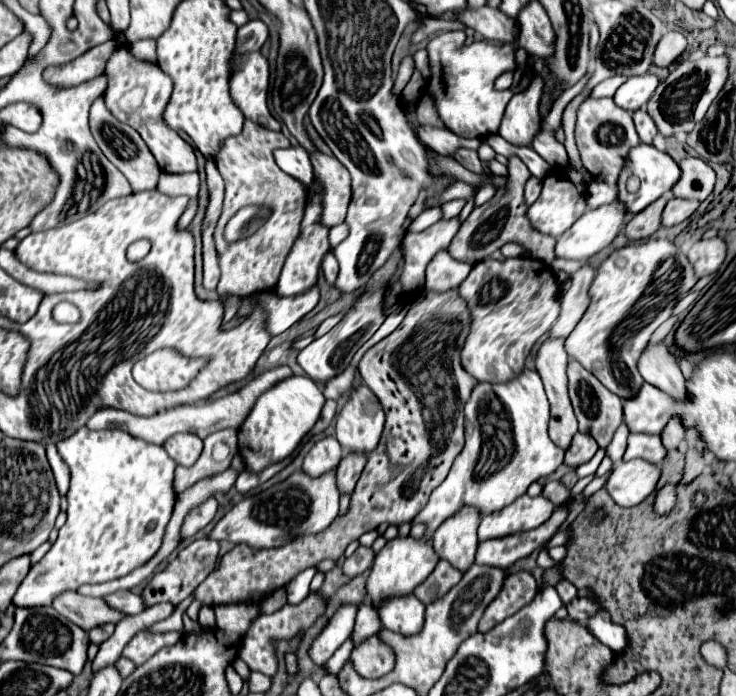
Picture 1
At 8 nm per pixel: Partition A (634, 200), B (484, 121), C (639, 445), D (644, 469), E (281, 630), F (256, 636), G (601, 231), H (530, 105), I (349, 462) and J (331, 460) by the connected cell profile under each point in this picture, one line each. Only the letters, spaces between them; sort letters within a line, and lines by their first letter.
A
B
C
D
E F
G
H
I
J

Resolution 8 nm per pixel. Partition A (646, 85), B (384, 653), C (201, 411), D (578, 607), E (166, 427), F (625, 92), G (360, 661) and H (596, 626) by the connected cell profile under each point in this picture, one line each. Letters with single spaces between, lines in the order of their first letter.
A F
B G
C E
D
H

